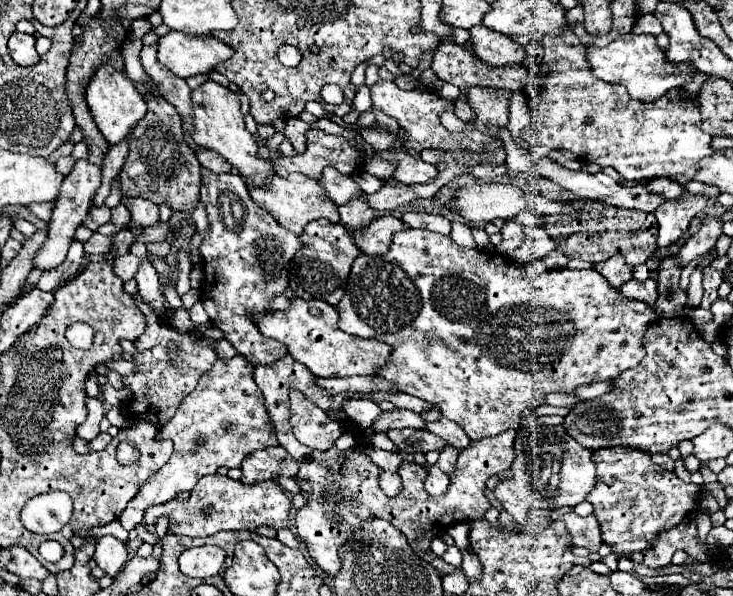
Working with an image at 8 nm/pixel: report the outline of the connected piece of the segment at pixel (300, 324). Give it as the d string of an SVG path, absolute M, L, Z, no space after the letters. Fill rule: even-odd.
M293 297L291 305L293 307L289 311L271 311L269 315L257 315L255 323L265 337L273 337L273 339L285 343L289 355L295 361L303 363L315 377L353 377L353 375L371 375L373 377L373 375L377 375L377 371L381 371L381 367L385 367L389 363L389 355L393 353L391 347L377 339L365 339L365 337L357 337L357 335L349 335L349 333L341 331L339 313L329 303L319 301L319 299L305 301L305 299Z

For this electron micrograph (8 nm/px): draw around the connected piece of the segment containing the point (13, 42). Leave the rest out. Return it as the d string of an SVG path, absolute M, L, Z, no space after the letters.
M15 33L9 39L9 53L19 67L33 67L39 59L35 49L35 37L25 33Z

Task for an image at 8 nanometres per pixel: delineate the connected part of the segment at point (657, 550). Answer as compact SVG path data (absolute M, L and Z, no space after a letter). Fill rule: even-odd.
M689 517L683 523L671 527L669 531L661 531L661 535L657 535L657 539L653 539L653 547L649 547L649 551L645 551L643 563L651 569L665 567L671 563L671 557L677 549L685 549L689 553L689 557L693 557L697 561L707 561L713 547L699 543L695 521L693 521L693 517Z

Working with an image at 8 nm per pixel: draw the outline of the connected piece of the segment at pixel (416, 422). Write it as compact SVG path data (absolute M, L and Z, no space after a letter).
M395 409L395 411L385 411L379 415L379 419L373 421L373 431L375 433L387 433L391 429L425 429L425 419L419 413L405 411L405 409Z

